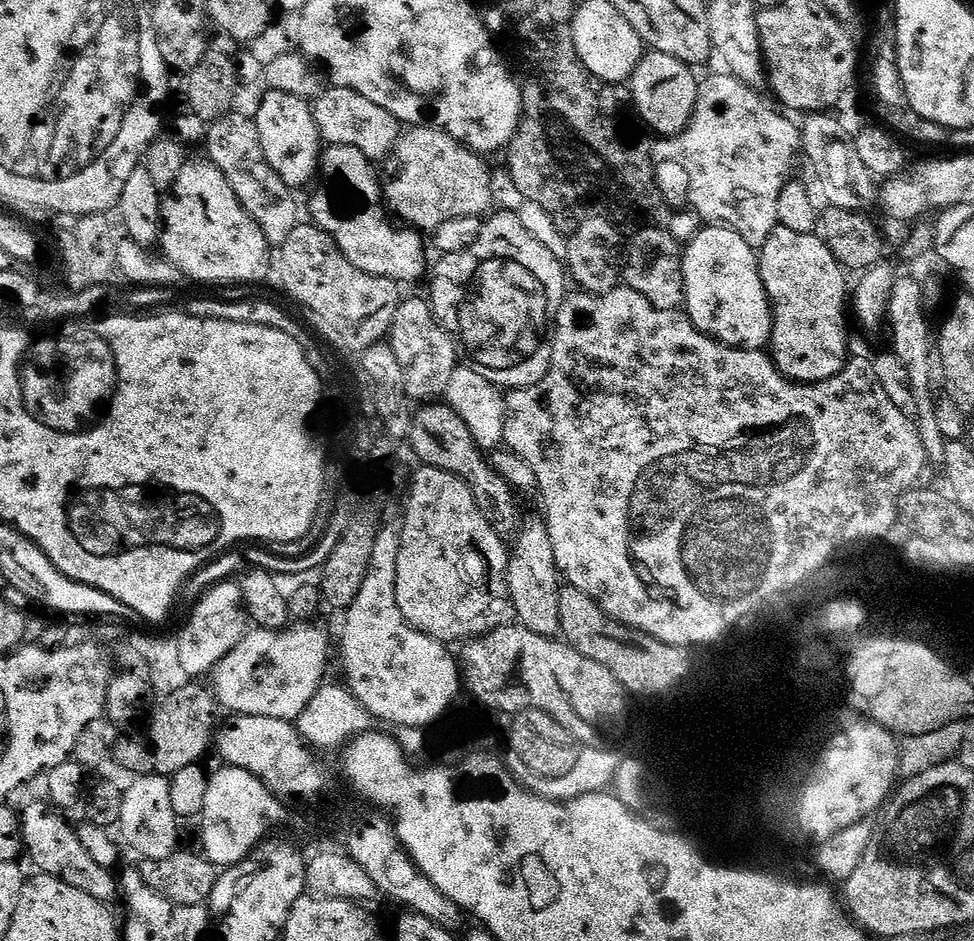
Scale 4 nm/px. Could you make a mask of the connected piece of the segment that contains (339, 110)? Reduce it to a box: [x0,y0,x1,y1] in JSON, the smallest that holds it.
[311,87,402,162]

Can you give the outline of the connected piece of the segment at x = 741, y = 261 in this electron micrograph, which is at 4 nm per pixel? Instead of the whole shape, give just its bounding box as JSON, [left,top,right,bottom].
[680,222,772,349]

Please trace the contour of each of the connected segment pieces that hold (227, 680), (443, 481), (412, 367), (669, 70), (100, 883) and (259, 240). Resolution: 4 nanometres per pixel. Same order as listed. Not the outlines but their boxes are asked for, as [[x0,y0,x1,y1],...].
[[210,622,328,721],[394,466,509,642],[386,299,454,402],[626,51,698,138],[18,799,118,902],[158,158,270,282]]

